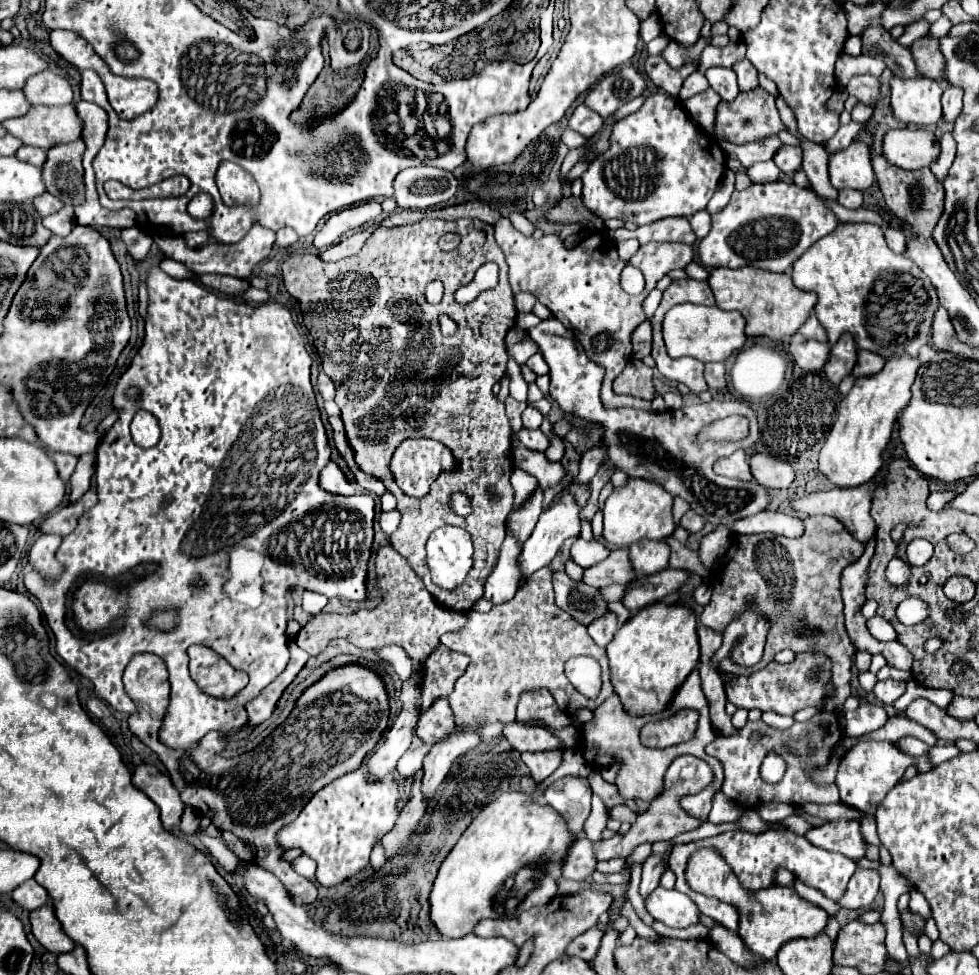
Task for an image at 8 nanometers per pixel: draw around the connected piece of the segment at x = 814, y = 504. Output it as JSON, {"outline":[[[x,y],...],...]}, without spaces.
{"outline":[[[879,477],[877,479],[871,479],[869,483],[861,485],[861,487],[855,487],[855,489],[829,489],[829,491],[819,491],[819,493],[813,493],[813,495],[807,495],[803,499],[793,499],[791,501],[791,507],[795,511],[801,511],[801,513],[807,513],[807,515],[831,515],[835,519],[839,519],[847,531],[857,537],[861,543],[867,543],[869,537],[875,535],[875,521],[871,517],[871,499],[873,499],[873,491],[875,487],[879,485]]]}

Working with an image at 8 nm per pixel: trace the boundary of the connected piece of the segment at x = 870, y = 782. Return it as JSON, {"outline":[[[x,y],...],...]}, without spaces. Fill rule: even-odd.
{"outline":[[[859,741],[843,757],[839,771],[837,771],[837,785],[839,785],[839,791],[841,791],[841,801],[849,807],[859,809],[859,811],[875,813],[879,803],[903,779],[903,773],[911,765],[917,767],[919,773],[927,773],[927,771],[933,769],[929,755],[909,757],[903,751],[899,751],[897,745],[893,745],[889,741]]]}

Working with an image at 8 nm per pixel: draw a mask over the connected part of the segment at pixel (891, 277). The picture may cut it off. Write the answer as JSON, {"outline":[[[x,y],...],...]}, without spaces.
{"outline":[[[841,223],[835,233],[819,239],[803,257],[799,257],[799,261],[795,261],[791,277],[799,289],[817,293],[819,299],[815,305],[815,315],[825,327],[831,345],[843,333],[851,333],[859,349],[867,349],[889,359],[899,353],[917,357],[919,349],[931,339],[933,315],[939,307],[935,287],[911,259],[897,255],[887,247],[883,229],[875,223]]]}

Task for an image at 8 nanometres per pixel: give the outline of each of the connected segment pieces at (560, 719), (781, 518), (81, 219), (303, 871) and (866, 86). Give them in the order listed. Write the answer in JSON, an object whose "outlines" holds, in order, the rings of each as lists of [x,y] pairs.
{"outlines":[[[[531,691],[523,693],[519,707],[517,707],[517,723],[523,727],[529,727],[533,721],[551,727],[551,729],[563,729],[571,725],[571,719],[557,709],[555,699],[549,691]]],[[[763,511],[763,513],[755,513],[751,517],[739,519],[735,521],[735,525],[731,525],[731,533],[733,535],[747,535],[747,533],[763,533],[763,531],[773,531],[779,535],[787,535],[787,537],[799,537],[803,531],[801,527],[801,519],[779,513],[779,511]]],[[[87,197],[83,205],[75,207],[75,217],[79,225],[89,225],[89,227],[133,227],[135,225],[135,211],[131,209],[121,209],[121,211],[109,211],[103,209],[99,203],[99,197]]],[[[301,855],[301,857],[297,857],[295,861],[293,861],[293,869],[299,873],[299,875],[303,875],[303,877],[307,877],[307,879],[315,879],[315,861],[311,859],[311,857],[307,857],[307,855]]],[[[855,75],[855,77],[851,77],[851,81],[847,83],[845,89],[849,95],[855,95],[865,105],[877,107],[877,103],[879,103],[881,83],[879,83],[879,77],[875,77],[875,75]]]]}

